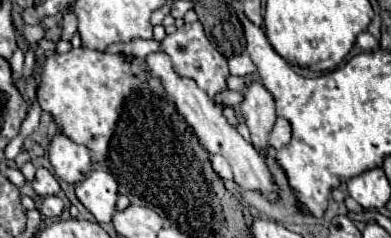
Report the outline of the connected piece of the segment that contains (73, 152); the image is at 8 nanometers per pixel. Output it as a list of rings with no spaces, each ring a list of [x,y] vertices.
[[[57,132],[49,142],[49,160],[55,174],[69,184],[77,184],[91,172],[91,150],[87,146],[75,144],[71,138]]]

